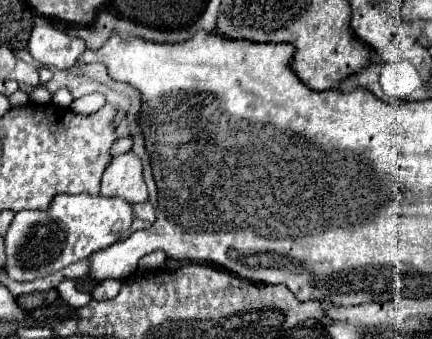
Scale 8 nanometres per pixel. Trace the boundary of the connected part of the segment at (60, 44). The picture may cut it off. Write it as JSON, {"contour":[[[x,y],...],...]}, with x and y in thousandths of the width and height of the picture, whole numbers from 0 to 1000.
{"contour":[[[102,71],[74,88],[65,147],[97,195],[120,206],[162,206],[176,195],[181,165],[199,147],[199,136],[185,112],[120,83],[120,71]]]}

